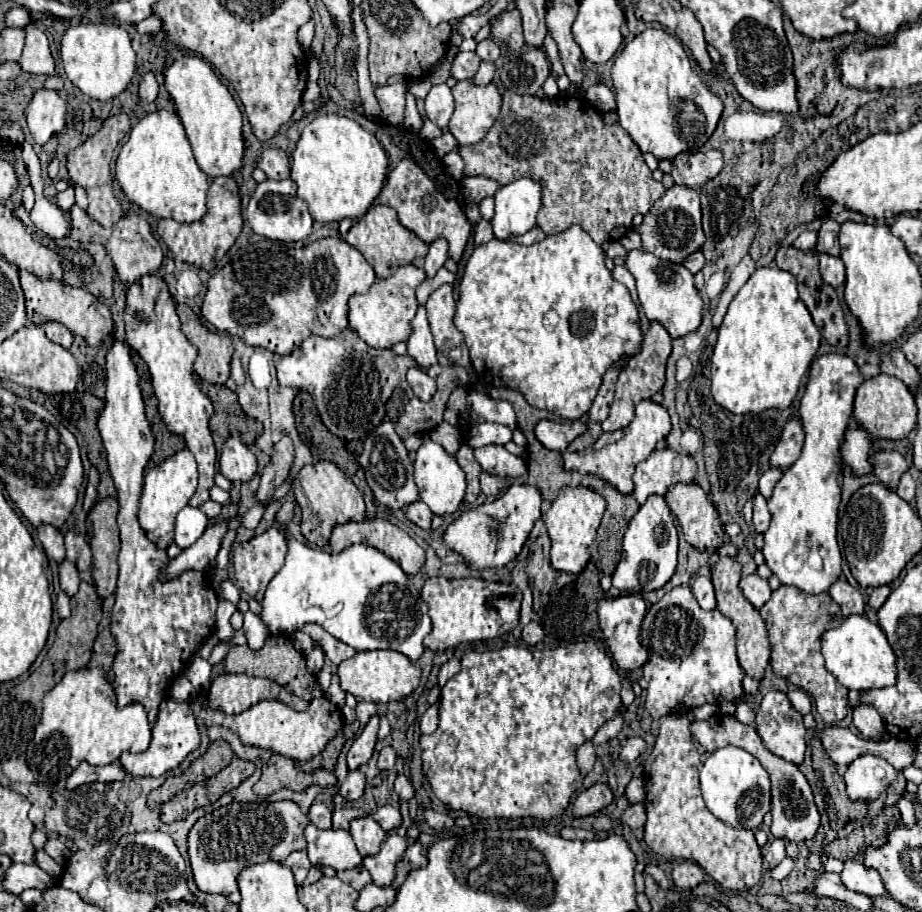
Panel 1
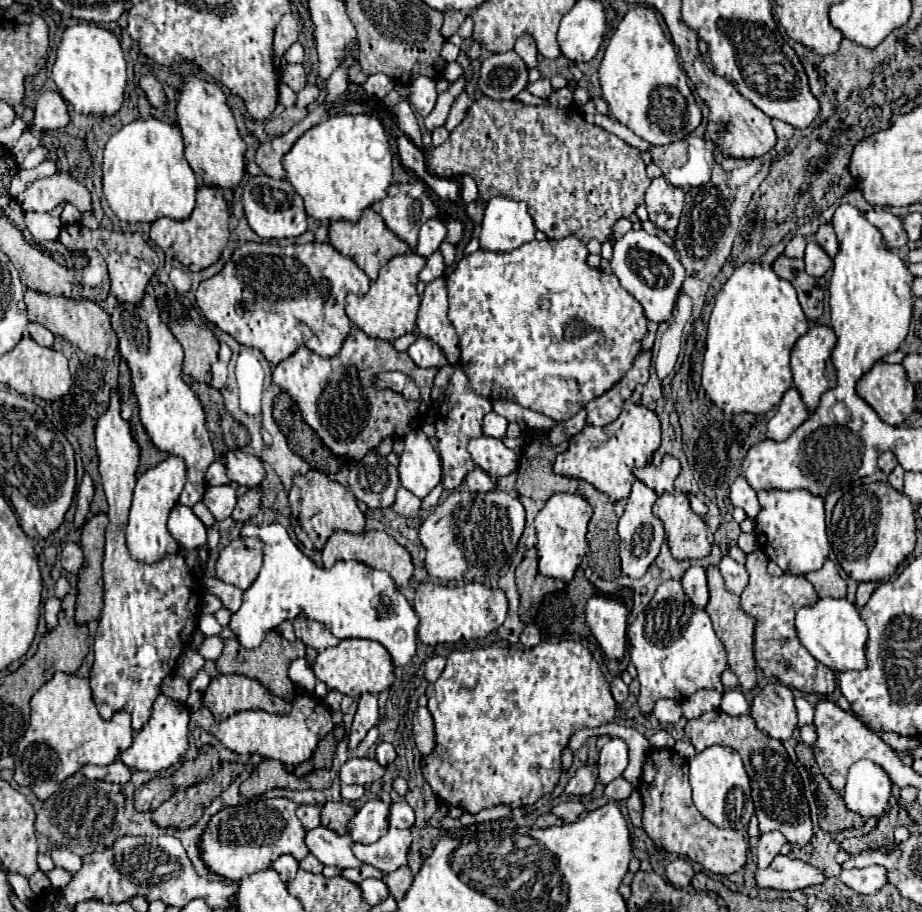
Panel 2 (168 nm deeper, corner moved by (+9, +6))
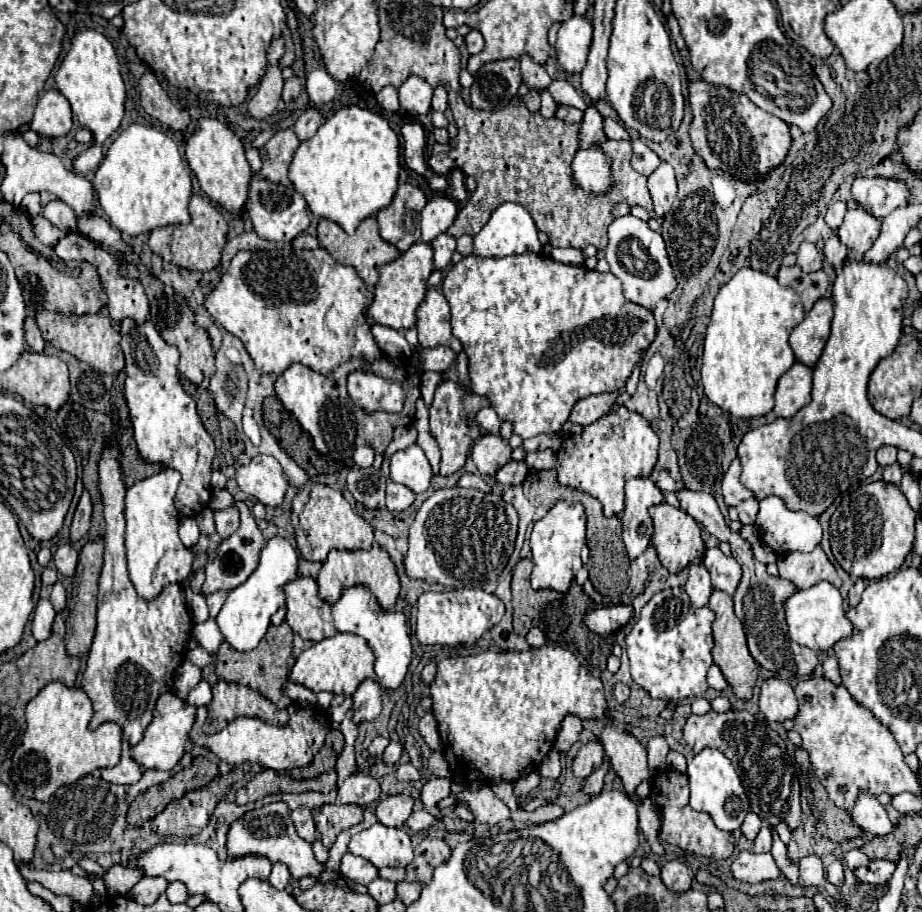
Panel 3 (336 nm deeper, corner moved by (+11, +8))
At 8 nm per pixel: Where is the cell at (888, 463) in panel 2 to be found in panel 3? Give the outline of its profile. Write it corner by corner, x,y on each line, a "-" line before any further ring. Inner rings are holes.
882,446
880,450
878,450
878,454
876,454
876,460
878,460
878,464
880,466
890,466
890,464
894,464
896,462
896,448
894,446

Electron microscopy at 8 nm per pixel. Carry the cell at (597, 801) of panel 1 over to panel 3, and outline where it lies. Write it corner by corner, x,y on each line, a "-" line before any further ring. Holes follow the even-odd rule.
600,742
584,744
578,752
578,756
574,758
574,764
572,764
574,776
580,780
588,778
602,764
602,758
604,758
604,748

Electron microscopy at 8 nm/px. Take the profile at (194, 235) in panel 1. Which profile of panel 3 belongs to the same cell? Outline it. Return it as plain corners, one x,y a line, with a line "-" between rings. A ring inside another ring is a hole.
192,196
189,202
190,224
170,224
150,232
148,246
152,252
164,258
164,262
172,262
186,270
194,272
210,272
220,262
220,252
226,244
226,220
220,210
204,196

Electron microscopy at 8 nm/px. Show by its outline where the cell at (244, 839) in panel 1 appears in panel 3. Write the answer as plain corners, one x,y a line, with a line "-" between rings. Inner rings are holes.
272,802
262,808
254,808
234,820
230,824
228,836
226,836
226,848
228,848
228,858
242,858
244,854
260,854
268,858
270,862
284,862
290,868
292,878
304,878
304,876
318,876
318,882
328,882
334,880
340,886
346,888
346,884
340,880
338,874
326,872
324,864
318,864
312,852
312,844
304,842
296,834
296,826
292,826
290,820
290,808
286,802

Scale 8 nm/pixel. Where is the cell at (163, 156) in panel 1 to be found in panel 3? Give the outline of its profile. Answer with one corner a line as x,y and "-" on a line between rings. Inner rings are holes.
132,124
130,128
120,132
120,136
108,148
100,168
96,170
94,188
98,192
102,210
110,218
110,224
114,228
118,228
120,232
136,236
136,234
142,234
142,232
150,232
158,226
188,224
190,222
190,214
188,214
188,202
190,202
190,196
192,196
190,168
184,162
184,158
180,156
178,144
170,136
166,136
164,132
160,132
156,128
148,128
148,126
142,126
142,124

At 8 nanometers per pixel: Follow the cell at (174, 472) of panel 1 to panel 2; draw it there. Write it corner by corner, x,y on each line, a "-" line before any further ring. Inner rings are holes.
168,456
156,468
150,468
138,478
132,506
130,506
128,528
126,528
126,542
128,542
130,556
134,560
144,562
144,564
154,564
170,554
180,552
180,546
168,532
166,522
168,522
170,510
178,504
178,496
184,488
184,482
186,482
186,468
184,468
184,462
176,456

